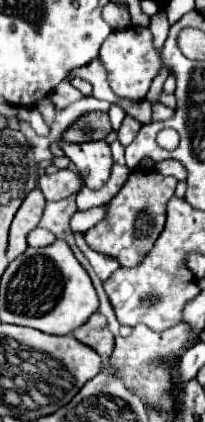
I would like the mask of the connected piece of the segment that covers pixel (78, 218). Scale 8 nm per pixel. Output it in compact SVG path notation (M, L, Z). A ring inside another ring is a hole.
M99 205L99 207L87 209L87 211L77 211L73 215L73 219L71 219L71 229L85 233L95 223L99 223L101 219L105 219L105 215L107 215L107 205Z

